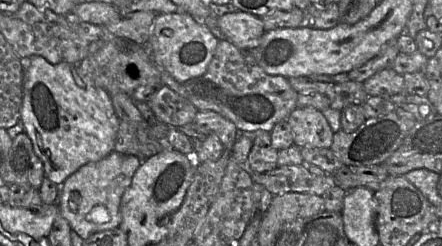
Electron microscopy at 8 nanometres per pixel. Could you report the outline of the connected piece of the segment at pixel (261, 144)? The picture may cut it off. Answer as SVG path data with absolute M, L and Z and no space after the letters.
M258 130L252 133L253 146L247 158L247 168L253 173L264 173L278 167L278 150L272 146L270 133Z

